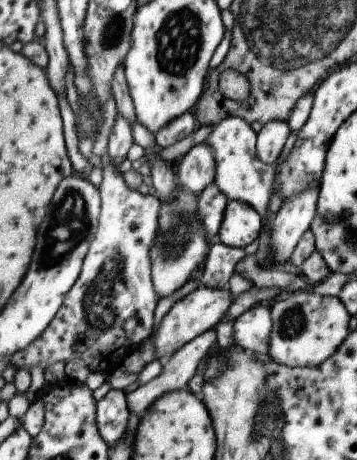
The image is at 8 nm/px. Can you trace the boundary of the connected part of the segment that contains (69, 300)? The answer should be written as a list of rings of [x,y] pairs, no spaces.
[[[105,156],[100,160],[103,177],[99,185],[101,194],[101,213],[94,240],[88,252],[74,286],[66,295],[57,315],[46,327],[46,330],[33,340],[23,351],[10,357],[12,366],[17,370],[28,370],[34,367],[50,368],[56,362],[70,362],[81,359],[90,372],[108,374],[122,364],[123,358],[136,350],[146,338],[154,334],[153,320],[156,304],[160,300],[154,290],[151,277],[150,245],[158,234],[158,213],[161,200],[157,195],[142,195],[138,189],[126,185],[118,167]]]

